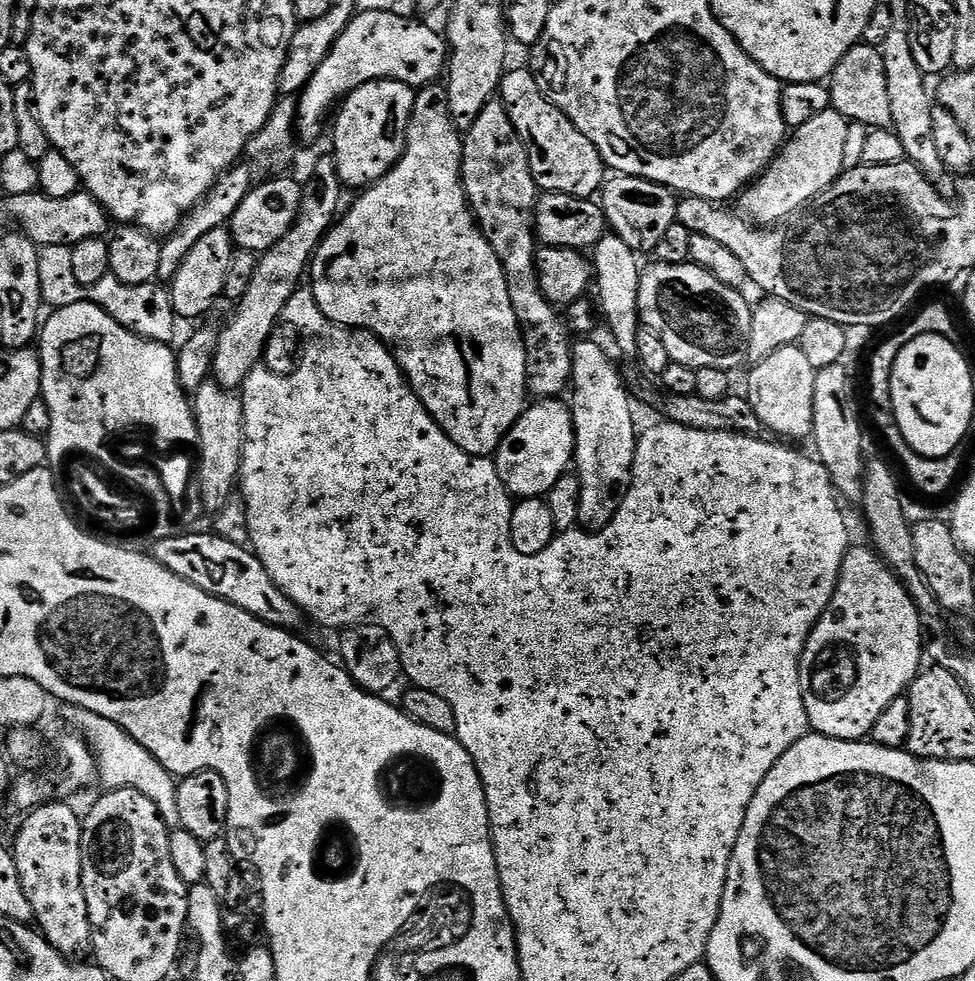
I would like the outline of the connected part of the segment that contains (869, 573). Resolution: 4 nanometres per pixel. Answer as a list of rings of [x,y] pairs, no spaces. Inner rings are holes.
[[[849,547],[848,553],[844,555],[842,570],[834,594],[830,598],[826,610],[813,626],[812,633],[808,635],[808,641],[800,659],[800,685],[802,686],[802,698],[806,702],[806,714],[808,715],[811,731],[822,736],[829,736],[835,740],[863,741],[871,733],[874,722],[878,722],[878,714],[882,714],[882,710],[886,710],[886,706],[890,706],[890,702],[894,702],[899,696],[905,695],[908,689],[912,687],[912,681],[916,679],[922,668],[920,655],[923,657],[925,652],[926,633],[922,625],[920,625],[920,615],[910,598],[910,594],[904,589],[899,578],[889,570],[887,564],[876,555],[871,547]]]

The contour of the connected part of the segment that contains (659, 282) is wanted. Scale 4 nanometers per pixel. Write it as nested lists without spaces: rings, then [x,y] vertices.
[[[652,262],[640,274],[638,286],[638,310],[643,327],[654,330],[662,343],[666,345],[666,354],[670,354],[672,363],[690,366],[694,369],[704,367],[721,368],[731,373],[732,368],[742,365],[748,359],[748,343],[750,342],[750,322],[753,305],[748,304],[745,293],[739,288],[731,288],[719,282],[709,271],[702,270],[694,263],[662,264]]]

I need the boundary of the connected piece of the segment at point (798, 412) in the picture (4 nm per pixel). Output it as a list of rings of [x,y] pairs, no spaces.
[[[788,344],[774,350],[770,358],[751,365],[750,371],[746,395],[754,414],[758,414],[769,433],[788,442],[807,441],[814,426],[814,382],[818,369],[810,366],[806,354],[802,354],[799,346]]]

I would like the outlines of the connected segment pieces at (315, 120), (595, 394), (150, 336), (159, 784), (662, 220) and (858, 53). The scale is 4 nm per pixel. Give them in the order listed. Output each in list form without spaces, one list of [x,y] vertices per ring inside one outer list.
[[[396,10],[357,11],[353,16],[344,33],[334,42],[330,54],[326,54],[322,66],[314,70],[314,78],[310,78],[310,82],[299,93],[295,121],[299,139],[301,136],[304,140],[316,140],[323,132],[325,135],[326,125],[338,102],[372,80],[400,80],[419,90],[428,84],[437,83],[445,75],[445,37],[441,33],[439,36],[430,25],[420,20],[407,20],[398,13]]]
[[[580,338],[572,345],[572,382],[570,385],[570,407],[574,434],[576,435],[576,454],[574,472],[580,477],[580,501],[578,506],[578,524],[589,532],[600,532],[607,528],[614,518],[622,498],[628,492],[632,481],[632,463],[636,453],[638,427],[632,421],[632,404],[628,401],[628,388],[616,369],[616,364],[595,344],[592,338]]]
[[[46,246],[40,248],[38,254],[38,283],[42,285],[42,298],[49,309],[55,310],[65,308],[71,304],[82,304],[87,301],[96,304],[118,326],[130,330],[135,336],[140,336],[143,340],[153,340],[159,344],[171,345],[172,339],[176,336],[176,324],[178,317],[174,306],[170,302],[170,294],[163,283],[153,282],[142,286],[126,286],[126,282],[118,282],[118,278],[108,275],[88,289],[83,288],[74,278],[74,270],[70,267],[71,248],[66,246]]]
[[[68,706],[63,710],[65,718],[76,727],[73,729],[83,736],[84,741],[92,747],[92,752],[96,755],[99,787],[102,786],[101,789],[110,792],[129,788],[138,790],[138,794],[146,794],[146,798],[150,798],[150,802],[154,802],[154,806],[158,806],[166,827],[170,830],[179,829],[177,777],[173,773],[167,772],[158,762],[158,758],[154,758],[154,754],[150,754],[150,750],[138,746],[138,742],[134,742],[134,738],[130,738],[130,734],[126,734],[126,730],[122,730],[114,722],[110,722],[110,718],[102,718],[102,714],[94,714],[85,708]]]
[[[616,174],[605,179],[604,186],[598,193],[598,203],[604,212],[604,219],[611,235],[622,238],[622,242],[626,242],[626,246],[630,246],[630,250],[637,254],[655,253],[658,241],[664,237],[666,230],[678,223],[677,193],[646,178]]]
[[[863,42],[856,44],[838,62],[830,77],[832,108],[851,123],[864,124],[869,130],[891,128],[890,93],[886,91],[886,66],[879,48]]]

